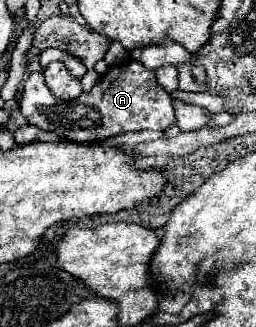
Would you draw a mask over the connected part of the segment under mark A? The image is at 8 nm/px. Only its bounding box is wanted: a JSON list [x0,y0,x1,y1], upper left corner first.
[21,60,175,142]

